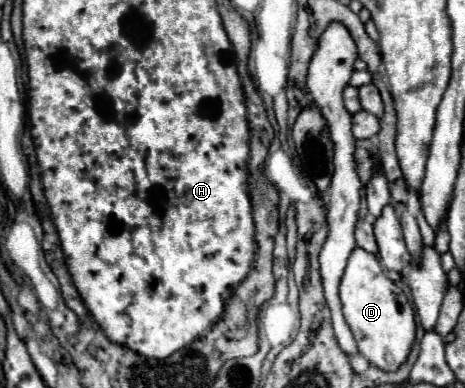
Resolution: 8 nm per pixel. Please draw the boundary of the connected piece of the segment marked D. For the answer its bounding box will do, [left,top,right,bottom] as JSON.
[340,248,416,370]

